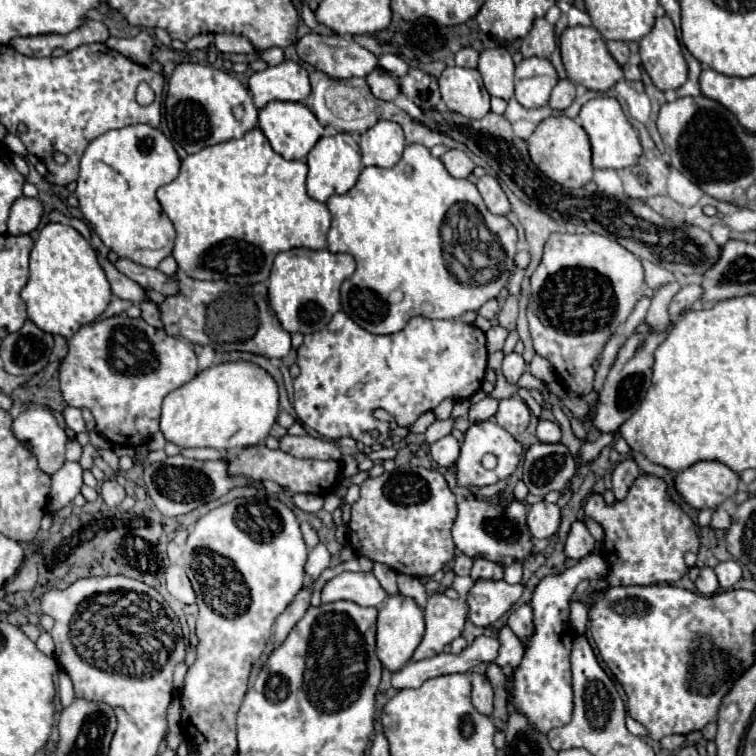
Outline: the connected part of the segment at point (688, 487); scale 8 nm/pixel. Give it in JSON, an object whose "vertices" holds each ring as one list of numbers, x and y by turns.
{"vertices":[[696,462,674,478,678,494,690,508,718,508,738,490,740,478,722,462]]}

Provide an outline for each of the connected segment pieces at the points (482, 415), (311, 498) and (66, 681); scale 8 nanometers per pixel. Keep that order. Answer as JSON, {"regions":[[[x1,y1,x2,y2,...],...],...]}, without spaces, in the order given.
{"regions":[[[484,398,480,402,474,402,470,404,470,410,468,410,468,420,470,424,474,422,484,422,488,418,492,418,496,414,496,408,498,408,498,400,496,398]],[[295,494,293,504,308,513,316,513,323,508,324,498,315,494]],[[60,672,58,674,58,680,60,680,60,686,58,686,58,694,60,694,60,702,62,702,62,706,66,708,68,704,72,704,72,700,74,700,74,688,72,688,72,680,64,674,64,672]]]}

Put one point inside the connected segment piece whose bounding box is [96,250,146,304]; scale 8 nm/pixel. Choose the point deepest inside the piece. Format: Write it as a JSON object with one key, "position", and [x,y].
{"position":[119,284]}

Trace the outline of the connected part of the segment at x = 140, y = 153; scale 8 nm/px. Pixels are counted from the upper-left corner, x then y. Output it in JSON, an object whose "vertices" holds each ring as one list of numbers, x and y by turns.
{"vertices":[[132,124,94,138,80,160,78,202,100,240,120,258,156,268,174,248,174,226,164,214,156,190,180,172,180,158,172,142,148,124]]}

